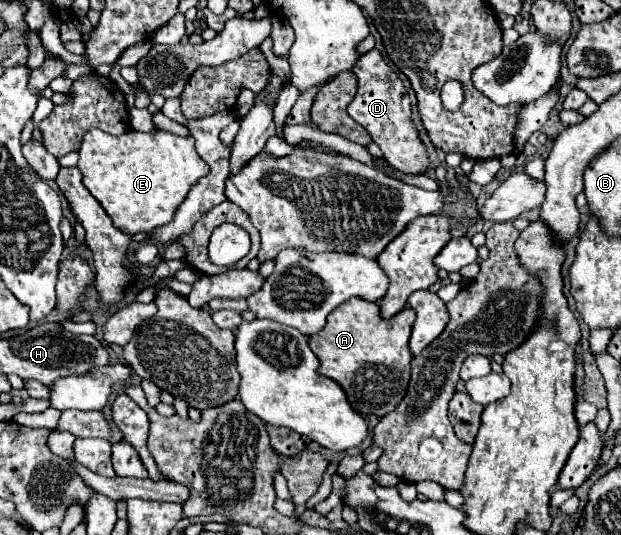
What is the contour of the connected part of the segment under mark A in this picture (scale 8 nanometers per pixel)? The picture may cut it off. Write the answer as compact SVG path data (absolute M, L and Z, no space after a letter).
M350 298L342 302L328 318L326 326L308 338L312 352L318 356L318 372L332 378L342 386L350 406L364 418L390 414L406 394L410 380L412 352L408 338L416 312L412 308L400 310L390 320L380 316L378 304L362 298Z

